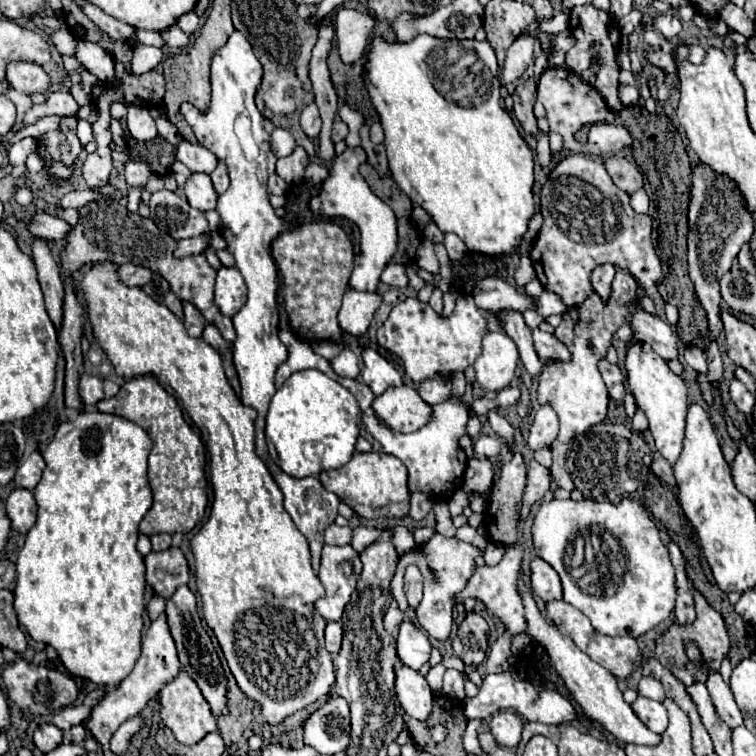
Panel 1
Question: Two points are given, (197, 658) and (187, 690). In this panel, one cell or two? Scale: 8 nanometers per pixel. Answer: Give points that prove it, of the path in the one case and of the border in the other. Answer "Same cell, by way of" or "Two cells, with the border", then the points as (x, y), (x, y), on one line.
Two cells, with the border (183, 669), (198, 685), (202, 696), (210, 705), (210, 710), (217, 717)

